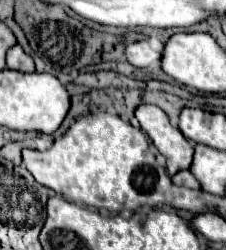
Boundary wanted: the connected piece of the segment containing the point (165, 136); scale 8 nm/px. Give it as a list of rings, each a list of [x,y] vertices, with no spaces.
[[[140,105],[136,109],[136,119],[146,135],[152,139],[154,147],[166,157],[166,167],[170,175],[190,167],[194,149],[188,139],[170,125],[168,115],[162,109],[154,105]]]

